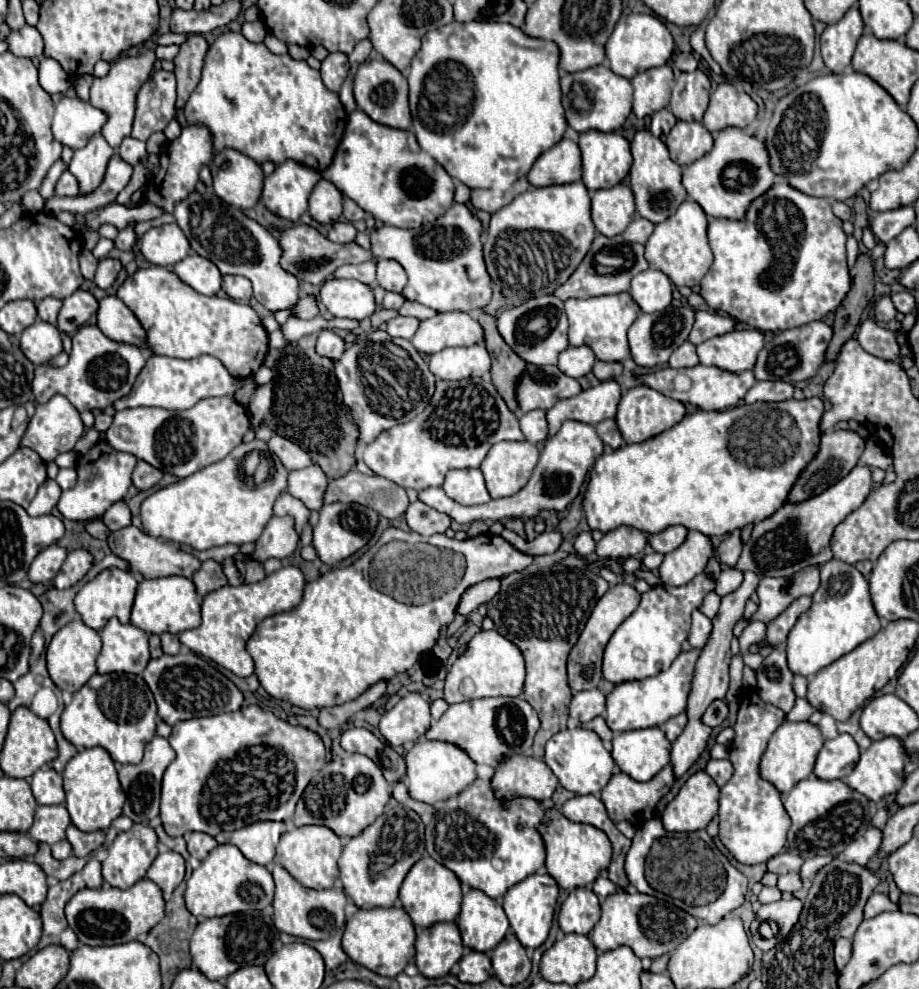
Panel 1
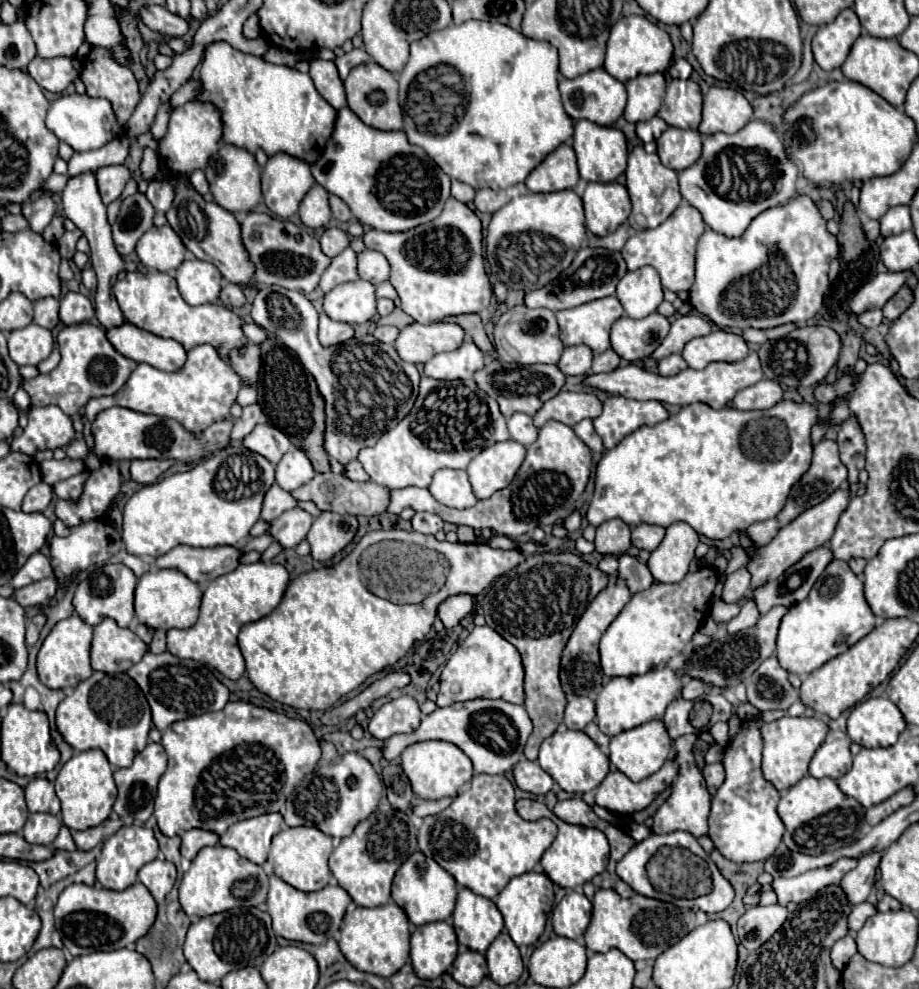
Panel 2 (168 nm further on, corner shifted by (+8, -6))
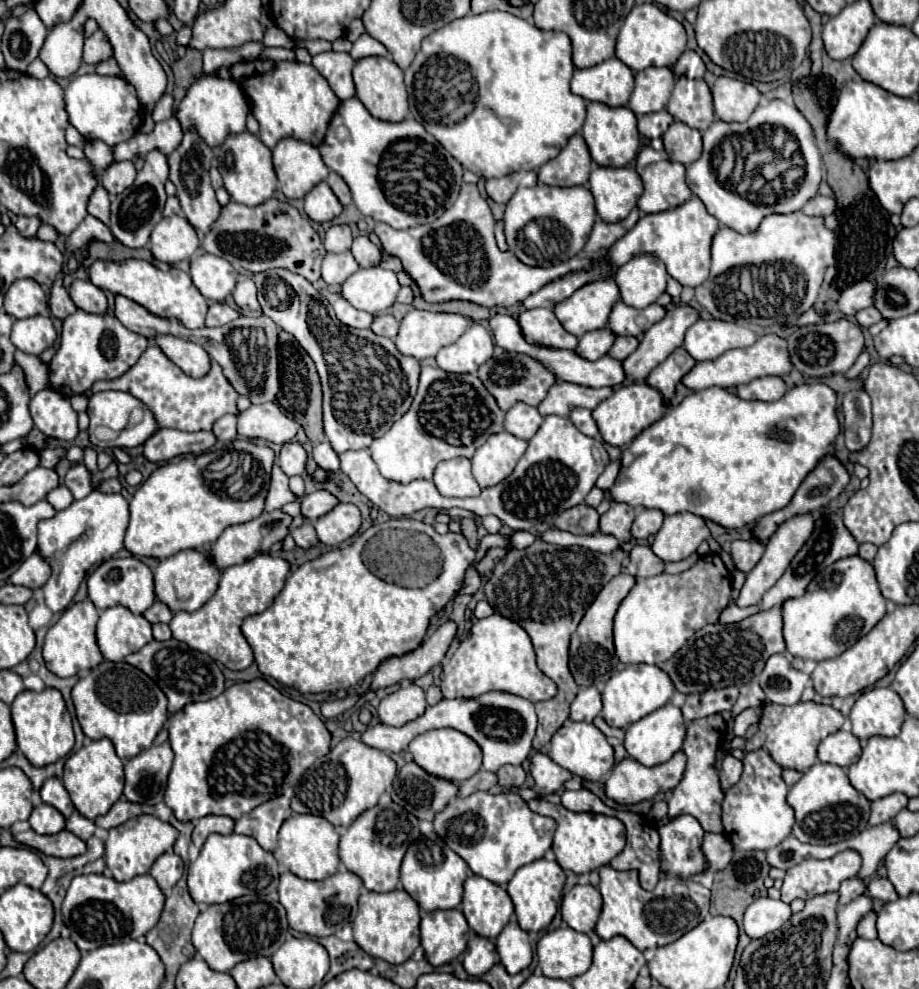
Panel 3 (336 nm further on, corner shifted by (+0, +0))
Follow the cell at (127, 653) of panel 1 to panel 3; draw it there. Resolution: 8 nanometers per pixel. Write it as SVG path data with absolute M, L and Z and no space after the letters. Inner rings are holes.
M115 605L101 611L97 621L97 643L109 661L123 661L153 639L151 623L127 607Z

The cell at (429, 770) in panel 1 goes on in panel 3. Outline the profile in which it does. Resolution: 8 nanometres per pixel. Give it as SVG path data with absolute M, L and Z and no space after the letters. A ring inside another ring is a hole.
M449 727L433 729L433 731L417 735L409 743L409 753L413 755L413 761L421 765L427 773L433 773L435 777L453 777L453 781L457 783L469 779L481 769L481 747L465 733L457 729L449 729Z

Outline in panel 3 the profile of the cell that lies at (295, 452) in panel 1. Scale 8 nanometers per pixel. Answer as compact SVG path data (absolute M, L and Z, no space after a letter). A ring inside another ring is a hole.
M261 403L239 413L237 433L245 439L261 437L273 443L287 443L295 439L297 423L287 419L275 403Z

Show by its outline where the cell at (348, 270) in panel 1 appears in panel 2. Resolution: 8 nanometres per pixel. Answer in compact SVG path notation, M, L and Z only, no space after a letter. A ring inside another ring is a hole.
M347 247L341 255L333 257L333 263L325 271L325 275L321 277L319 287L327 293L339 283L357 281L357 279L359 279L359 275L357 275L357 253L351 247Z

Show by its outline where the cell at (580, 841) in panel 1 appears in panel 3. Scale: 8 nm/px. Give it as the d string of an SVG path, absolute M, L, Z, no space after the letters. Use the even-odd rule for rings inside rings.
M531 799L529 809L539 815L549 815L557 821L557 831L553 839L553 851L557 855L557 863L563 869L569 869L577 875L589 873L607 865L625 847L625 835L623 835L625 825L617 817L607 817L597 813L573 813L563 805L553 805L543 799Z

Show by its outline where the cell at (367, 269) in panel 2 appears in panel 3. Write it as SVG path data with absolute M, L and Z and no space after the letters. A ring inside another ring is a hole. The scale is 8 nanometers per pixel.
M359 235L353 239L351 253L361 267L375 267L381 263L381 251L369 241L367 235Z

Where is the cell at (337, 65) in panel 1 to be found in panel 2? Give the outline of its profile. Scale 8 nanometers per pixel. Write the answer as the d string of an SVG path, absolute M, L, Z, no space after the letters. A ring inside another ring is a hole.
M313 59L311 61L311 71L309 71L315 89L319 95L335 109L341 109L345 105L345 91L343 83L337 75L337 67L333 61L323 61L323 59Z

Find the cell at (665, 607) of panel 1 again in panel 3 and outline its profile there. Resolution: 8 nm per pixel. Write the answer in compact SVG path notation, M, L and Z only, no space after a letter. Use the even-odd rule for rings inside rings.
M709 553L701 557L691 569L679 575L655 575L647 579L637 579L635 587L621 601L615 615L615 653L623 663L647 663L663 667L663 663L685 645L685 641L703 625L717 623L721 611L731 603L731 581L729 571L725 569L721 557L717 553Z

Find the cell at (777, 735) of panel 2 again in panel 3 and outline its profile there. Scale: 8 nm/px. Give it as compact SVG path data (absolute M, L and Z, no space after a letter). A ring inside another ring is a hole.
M769 701L763 705L759 731L745 741L745 751L767 749L777 765L805 771L817 761L817 745L821 743L821 739L839 731L843 721L845 717L841 715L841 711L833 709L831 705L821 705L815 701L799 701L797 705L785 707Z

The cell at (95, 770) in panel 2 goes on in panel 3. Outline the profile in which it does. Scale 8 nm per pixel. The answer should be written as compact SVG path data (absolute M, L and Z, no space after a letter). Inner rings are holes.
M109 739L89 741L79 751L75 751L65 761L63 785L69 791L75 809L83 817L95 819L99 815L105 815L111 809L111 805L119 801L123 795L123 761L117 757L113 743Z

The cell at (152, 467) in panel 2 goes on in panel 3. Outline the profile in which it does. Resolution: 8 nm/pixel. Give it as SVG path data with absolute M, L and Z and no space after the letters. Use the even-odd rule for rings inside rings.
M157 429L145 443L143 443L143 455L149 461L167 461L179 455L199 455L217 443L217 437L213 431L177 431L177 429Z

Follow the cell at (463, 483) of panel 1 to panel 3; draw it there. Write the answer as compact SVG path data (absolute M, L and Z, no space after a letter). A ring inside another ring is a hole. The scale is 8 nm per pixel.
M465 457L441 461L435 469L433 483L443 497L477 497L481 493L471 473L471 461Z

